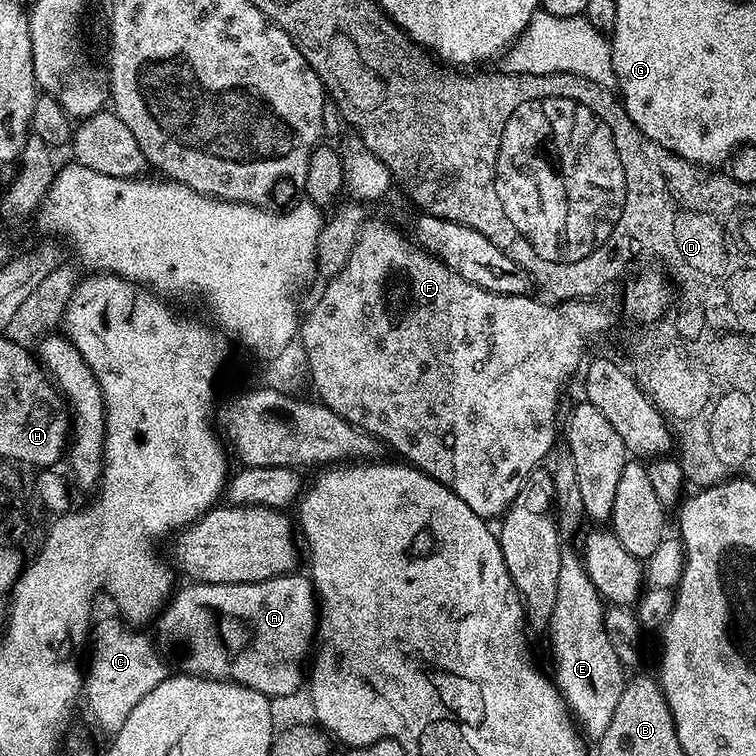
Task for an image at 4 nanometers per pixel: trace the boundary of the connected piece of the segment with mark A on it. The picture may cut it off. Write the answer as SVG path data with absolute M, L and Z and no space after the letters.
M285 574L250 583L187 583L186 587L179 587L172 594L156 623L170 639L185 644L187 652L184 664L187 673L207 679L233 680L270 698L292 696L299 690L303 680L305 683L306 661L318 632L317 591L307 575L296 575Z

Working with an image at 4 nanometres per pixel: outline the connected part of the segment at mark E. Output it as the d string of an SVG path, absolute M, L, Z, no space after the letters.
M561 543L558 566L558 598L554 598L552 619L547 631L552 632L552 656L556 659L554 683L565 700L568 709L578 721L585 737L599 738L606 734L618 700L626 683L626 669L620 664L611 642L611 635L604 625L606 601L590 580L581 553Z

